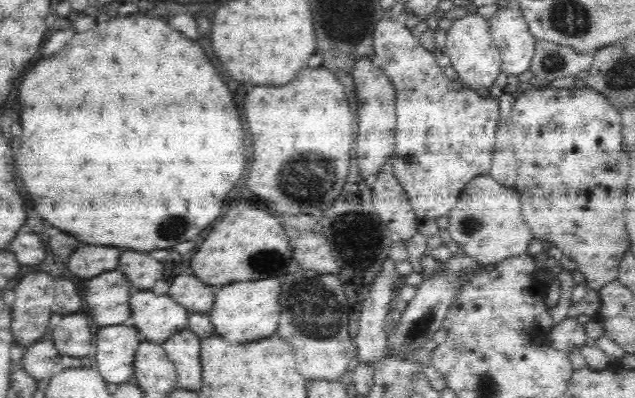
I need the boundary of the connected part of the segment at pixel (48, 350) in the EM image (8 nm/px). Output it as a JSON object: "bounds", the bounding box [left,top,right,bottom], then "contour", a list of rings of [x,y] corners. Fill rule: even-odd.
{"bounds":[21,337,65,382],"contour":[[[44,337],[27,348],[27,353],[21,358],[22,368],[38,382],[47,380],[65,369],[61,357],[53,341]]]}

